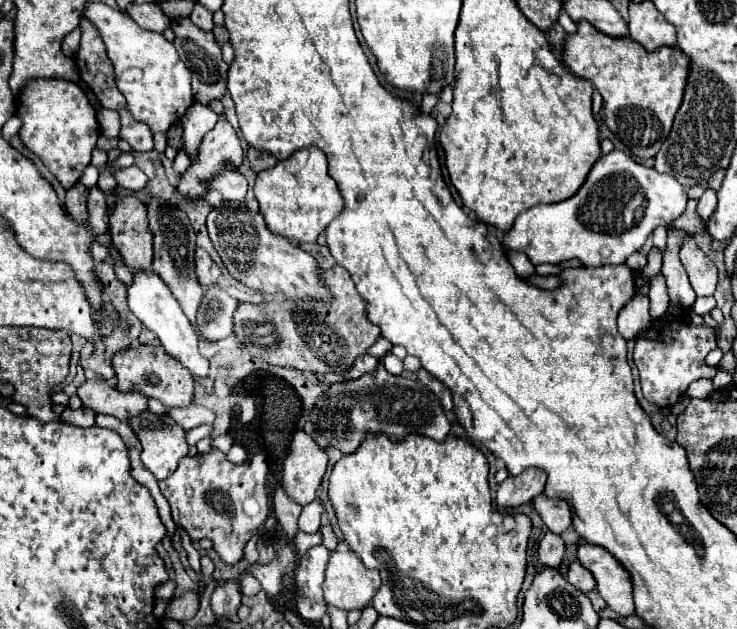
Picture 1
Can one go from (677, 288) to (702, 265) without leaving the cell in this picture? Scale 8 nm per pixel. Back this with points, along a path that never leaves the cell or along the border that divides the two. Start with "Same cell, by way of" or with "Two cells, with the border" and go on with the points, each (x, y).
Two cells, with the border (688, 234), (683, 239), (678, 256), (686, 269), (690, 284), (695, 292), (695, 297)

